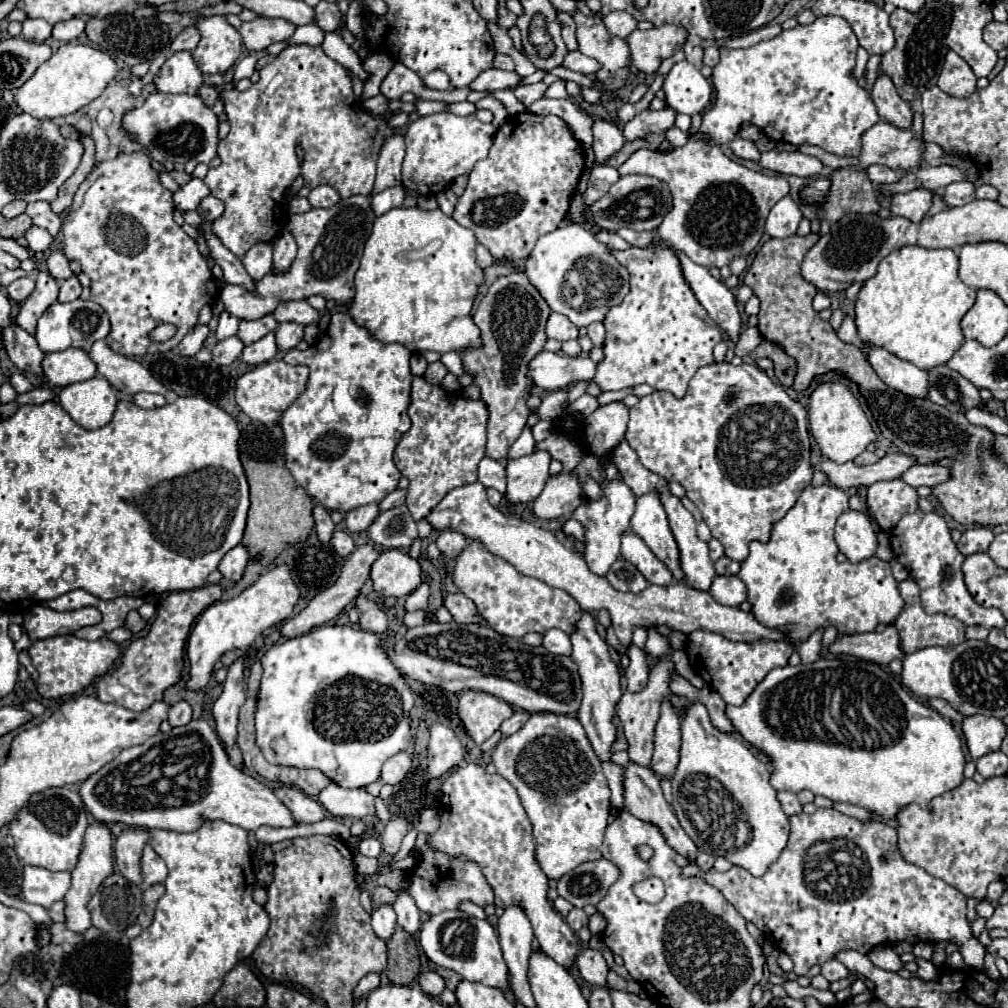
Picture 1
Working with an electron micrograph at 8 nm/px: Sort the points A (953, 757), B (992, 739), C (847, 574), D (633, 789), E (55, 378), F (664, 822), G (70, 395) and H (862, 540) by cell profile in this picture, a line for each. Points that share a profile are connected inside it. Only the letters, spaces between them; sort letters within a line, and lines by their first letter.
A
B
C
D F
E
G
H

